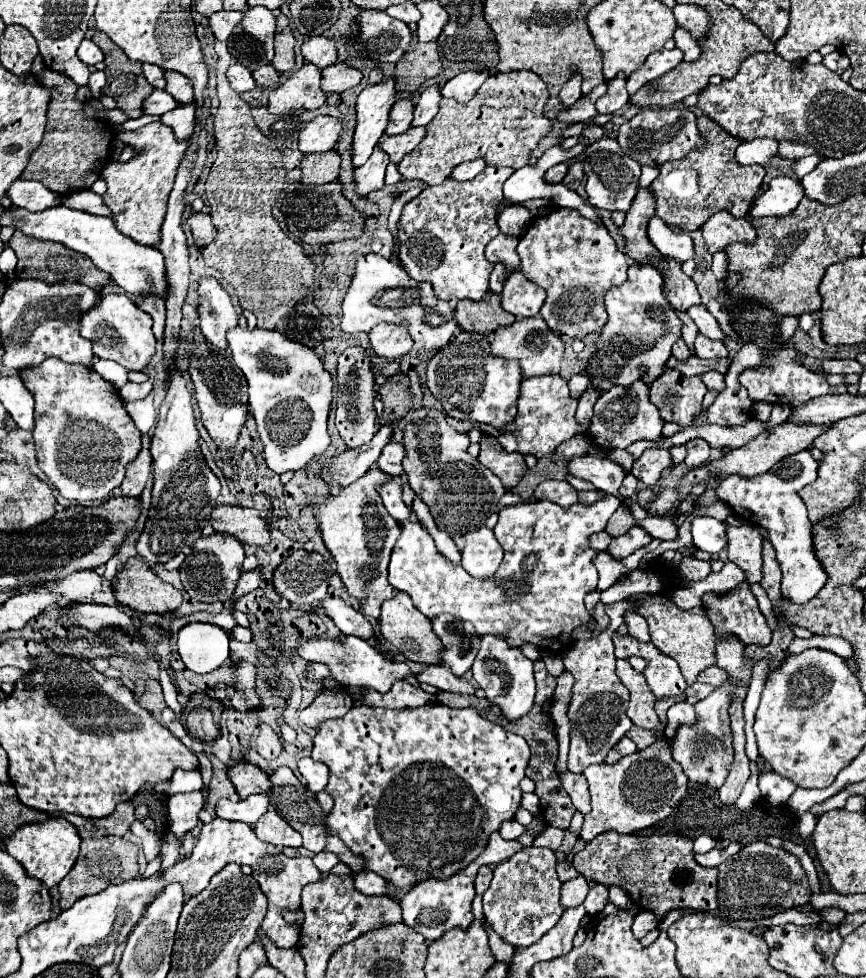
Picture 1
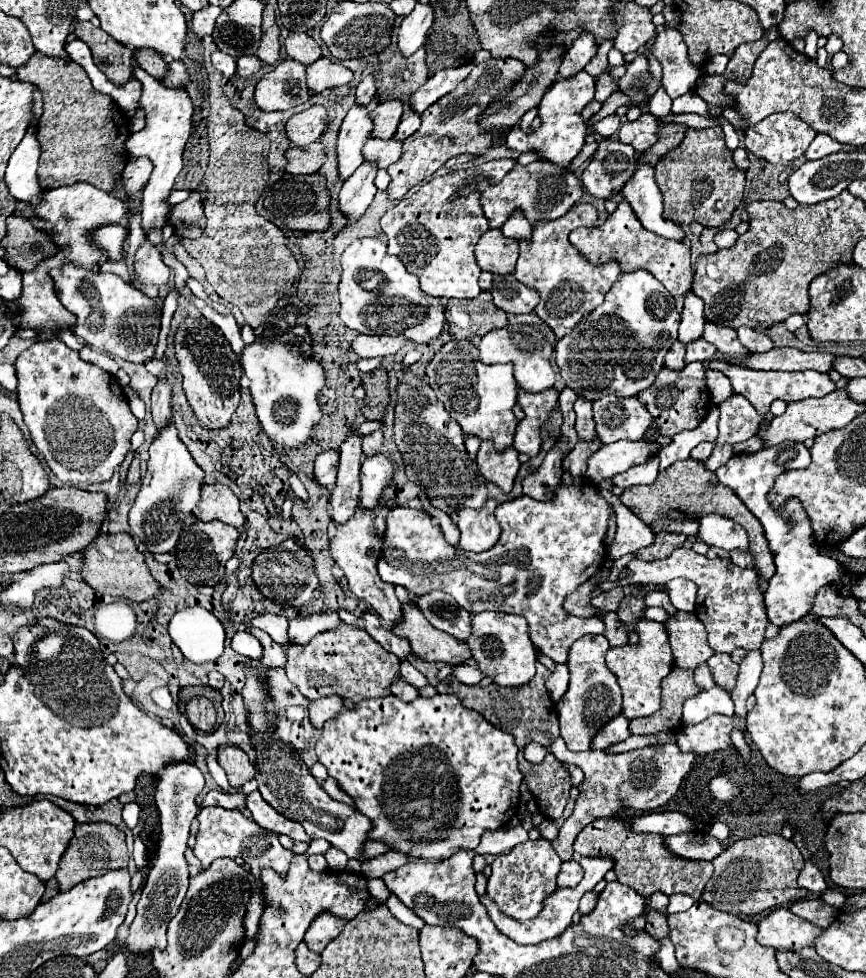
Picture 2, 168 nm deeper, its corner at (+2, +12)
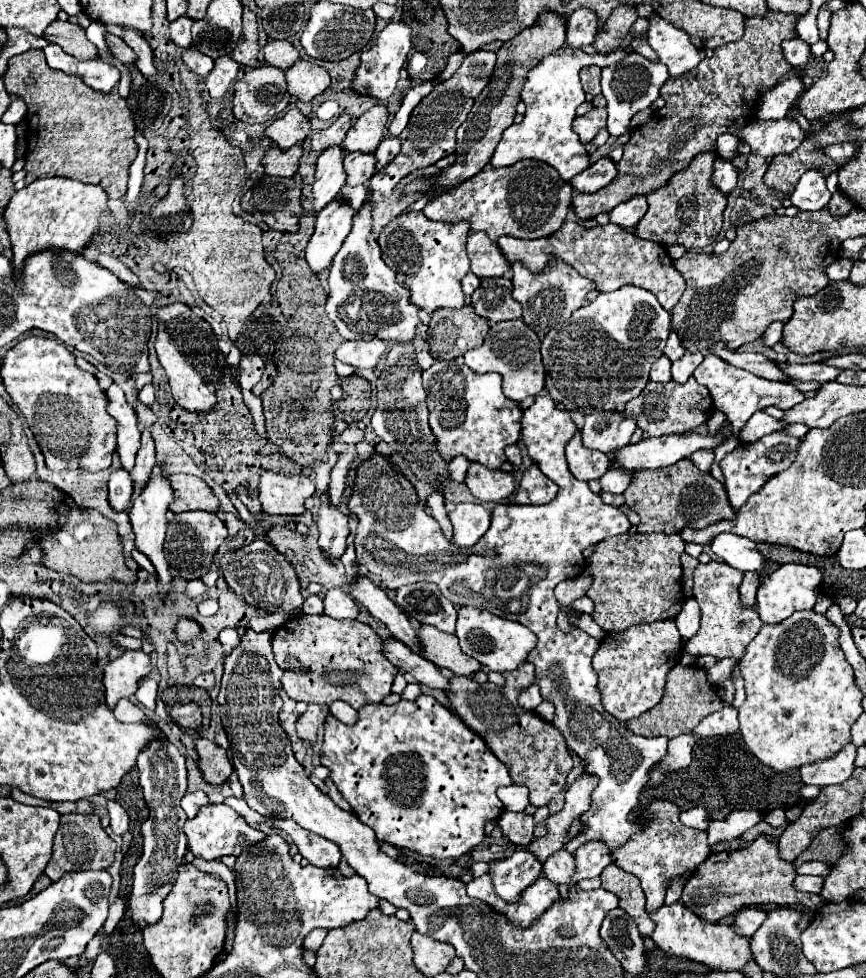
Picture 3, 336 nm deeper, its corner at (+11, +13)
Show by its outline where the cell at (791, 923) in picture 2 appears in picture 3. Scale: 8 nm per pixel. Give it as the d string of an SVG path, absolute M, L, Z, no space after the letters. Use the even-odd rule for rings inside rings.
M740 907L736 911L736 919L734 919L734 931L742 937L752 937L760 923L764 923L764 911L754 909L754 907Z

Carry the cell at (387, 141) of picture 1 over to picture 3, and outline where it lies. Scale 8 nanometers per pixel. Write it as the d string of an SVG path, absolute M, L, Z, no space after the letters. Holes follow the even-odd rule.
M348 153L344 157L344 171L346 171L346 185L366 185L374 175L376 157L374 155L360 155Z

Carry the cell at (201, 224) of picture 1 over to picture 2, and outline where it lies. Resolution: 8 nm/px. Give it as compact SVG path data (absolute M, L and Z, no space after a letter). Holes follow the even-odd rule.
M193 192L185 202L173 206L169 222L175 224L175 236L179 238L199 238L205 228L205 212L199 192Z

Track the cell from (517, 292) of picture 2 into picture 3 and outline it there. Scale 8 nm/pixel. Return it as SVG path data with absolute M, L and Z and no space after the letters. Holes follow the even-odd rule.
M506 277L482 279L480 287L470 297L474 311L490 323L522 317L522 307L512 299L512 281Z

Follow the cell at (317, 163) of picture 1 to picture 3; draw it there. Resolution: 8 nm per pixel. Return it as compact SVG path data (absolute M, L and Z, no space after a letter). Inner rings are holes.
M294 145L290 149L280 149L280 147L270 147L264 153L262 165L266 175L276 175L276 177L292 177L298 171L298 159L302 157L302 147Z

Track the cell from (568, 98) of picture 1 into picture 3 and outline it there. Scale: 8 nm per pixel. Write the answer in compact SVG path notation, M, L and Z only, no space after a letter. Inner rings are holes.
M580 7L568 17L566 45L570 47L590 45L594 41L596 31L598 31L598 15L588 7Z

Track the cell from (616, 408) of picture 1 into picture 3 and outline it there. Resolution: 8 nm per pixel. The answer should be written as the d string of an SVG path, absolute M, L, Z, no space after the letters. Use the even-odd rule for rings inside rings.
M596 411L584 419L582 443L588 449L596 449L608 455L628 445L634 429L636 429L636 421L624 419L622 413Z

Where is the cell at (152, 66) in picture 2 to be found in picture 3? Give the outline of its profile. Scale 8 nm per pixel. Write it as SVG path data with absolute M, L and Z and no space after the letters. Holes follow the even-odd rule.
M106 33L104 39L106 39L106 43L108 43L110 53L112 53L120 63L124 63L124 65L134 65L136 55L132 55L132 49L130 49L120 37L114 37L114 35Z

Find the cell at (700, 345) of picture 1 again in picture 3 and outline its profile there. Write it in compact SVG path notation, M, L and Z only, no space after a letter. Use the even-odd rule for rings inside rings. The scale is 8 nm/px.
M686 351L682 359L678 359L676 363L672 363L672 381L686 383L692 377L694 369L702 363L702 359L704 359L702 353L688 353Z

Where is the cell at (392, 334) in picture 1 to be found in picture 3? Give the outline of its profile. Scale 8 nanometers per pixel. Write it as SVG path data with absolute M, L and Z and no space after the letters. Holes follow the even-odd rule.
M380 339L372 341L344 341L336 349L336 359L356 369L372 369L386 353L386 343Z

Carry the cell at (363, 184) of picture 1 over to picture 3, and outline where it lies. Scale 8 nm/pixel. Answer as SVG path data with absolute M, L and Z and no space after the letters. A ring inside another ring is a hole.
M338 199L324 207L324 211L320 211L320 215L316 217L314 233L306 245L306 261L314 275L332 265L344 239L348 237L352 217L354 211L348 211L348 207L340 207Z

